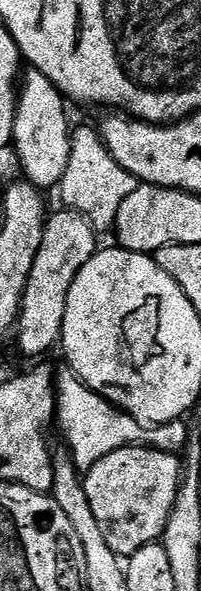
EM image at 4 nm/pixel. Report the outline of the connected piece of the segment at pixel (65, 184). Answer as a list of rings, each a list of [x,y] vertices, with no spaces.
[[[77,127],[72,130],[69,163],[57,187],[66,208],[86,217],[97,233],[110,232],[114,228],[121,203],[138,186],[136,178],[117,165],[107,149],[102,148],[101,139],[93,127]]]

